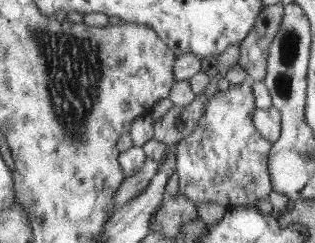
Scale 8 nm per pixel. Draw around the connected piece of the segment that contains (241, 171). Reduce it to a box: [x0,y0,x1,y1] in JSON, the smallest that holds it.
[176,79,274,211]

